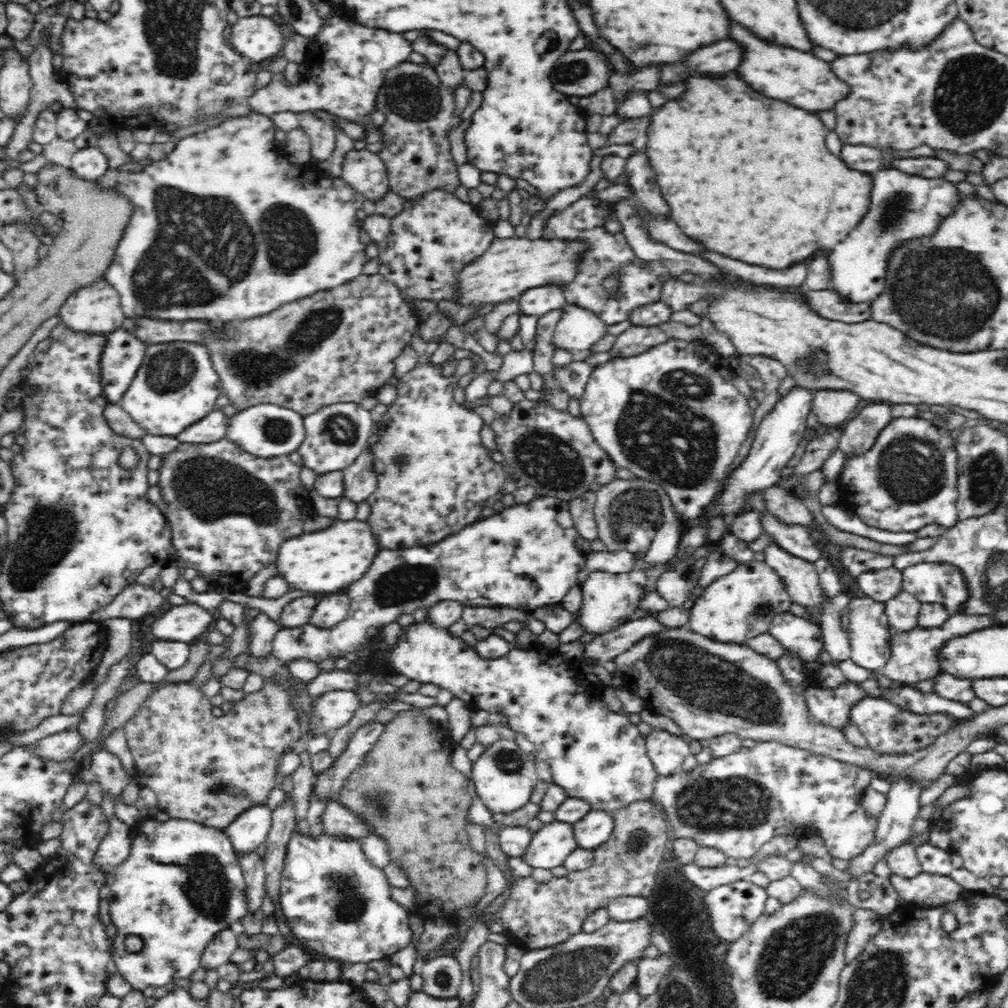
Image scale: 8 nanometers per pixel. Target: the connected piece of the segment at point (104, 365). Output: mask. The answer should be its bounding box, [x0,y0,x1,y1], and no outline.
[99,328,146,403]

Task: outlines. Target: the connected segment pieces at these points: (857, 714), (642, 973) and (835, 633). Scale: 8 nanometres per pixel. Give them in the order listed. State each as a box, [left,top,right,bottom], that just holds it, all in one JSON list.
[[848,696,955,755],[635,955,672,999],[822,592,852,665]]

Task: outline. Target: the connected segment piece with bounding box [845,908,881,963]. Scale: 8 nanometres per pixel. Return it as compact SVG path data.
M869 908L856 910L854 926L845 948L845 959L849 963L864 952L869 940L881 929L881 915Z

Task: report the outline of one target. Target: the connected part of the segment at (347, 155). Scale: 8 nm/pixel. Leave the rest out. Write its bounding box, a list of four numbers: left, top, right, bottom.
[339,149,388,199]

